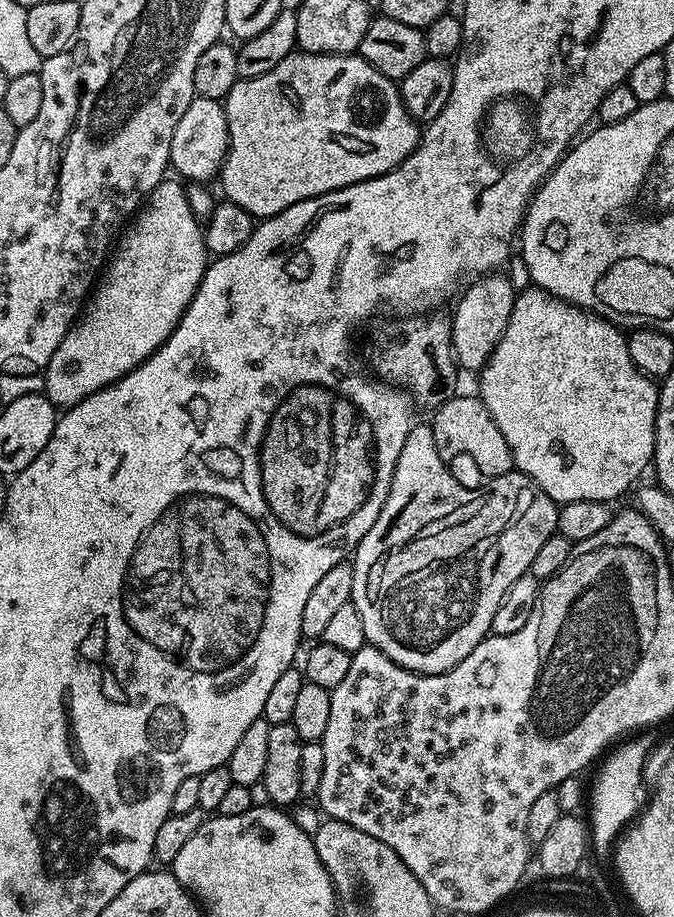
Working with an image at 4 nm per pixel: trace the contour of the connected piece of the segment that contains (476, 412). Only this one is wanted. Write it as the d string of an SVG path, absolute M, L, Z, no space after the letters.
M475 395L456 396L448 400L430 420L434 430L434 446L438 446L438 454L445 462L452 462L455 456L469 456L472 464L484 475L484 478L501 476L513 471L514 465L510 446L506 446L506 438L502 438L502 430L490 418L484 403Z

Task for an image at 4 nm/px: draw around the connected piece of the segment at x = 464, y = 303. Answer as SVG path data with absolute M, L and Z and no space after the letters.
M485 274L473 279L459 293L455 301L456 309L453 310L452 316L450 315L452 355L459 367L461 364L466 371L472 374L479 373L484 363L490 358L492 351L498 346L510 322L510 314L514 310L517 295L518 292L512 288L509 277L504 274Z

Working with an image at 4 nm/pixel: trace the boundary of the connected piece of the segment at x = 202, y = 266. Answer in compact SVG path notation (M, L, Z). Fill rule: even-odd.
M179 179L161 180L135 213L131 223L123 229L115 245L114 255L107 261L90 299L85 303L76 323L68 329L66 338L58 342L54 358L50 358L42 373L44 392L48 401L55 404L57 409L72 408L90 394L118 382L127 372L146 362L146 358L150 358L150 354L157 352L166 338L170 338L182 314L190 306L204 271L208 269L210 253L204 244L204 228L190 210L184 189L185 185Z

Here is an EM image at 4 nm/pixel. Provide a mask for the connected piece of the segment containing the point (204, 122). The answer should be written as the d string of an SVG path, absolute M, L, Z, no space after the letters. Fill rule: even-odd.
M196 96L190 106L186 106L186 114L182 114L182 119L178 121L174 138L170 138L168 163L171 171L188 182L212 182L212 179L215 181L220 176L220 167L227 153L228 119L223 103L214 98Z

